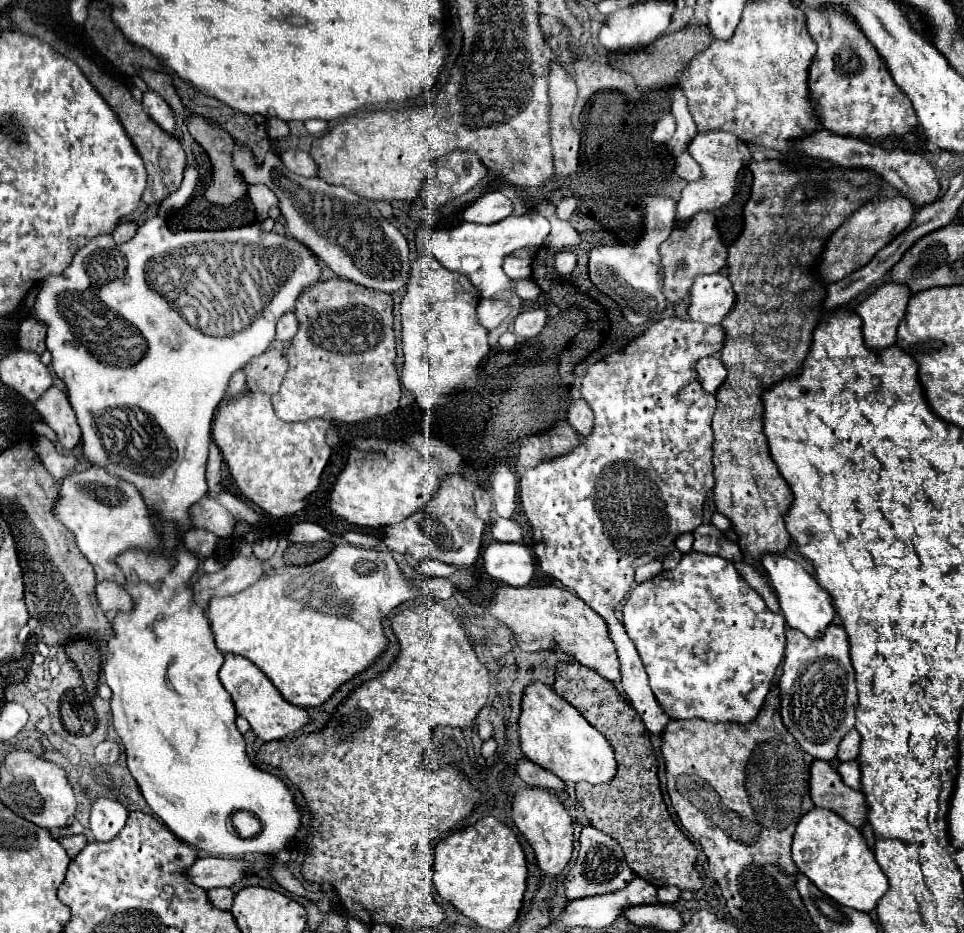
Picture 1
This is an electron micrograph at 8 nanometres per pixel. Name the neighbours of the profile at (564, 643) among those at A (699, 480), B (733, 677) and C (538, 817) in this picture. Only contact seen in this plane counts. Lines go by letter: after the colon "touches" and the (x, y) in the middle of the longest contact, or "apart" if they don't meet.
A: touches (606, 625)
B: apart
C: apart

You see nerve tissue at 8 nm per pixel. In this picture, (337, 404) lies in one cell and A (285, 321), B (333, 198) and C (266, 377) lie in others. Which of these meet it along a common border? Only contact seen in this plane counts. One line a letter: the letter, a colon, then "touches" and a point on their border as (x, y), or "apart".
A: touches (297, 324)
B: touches (363, 285)
C: touches (284, 376)

